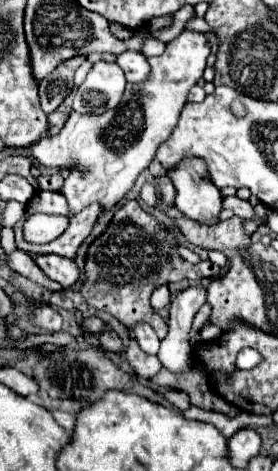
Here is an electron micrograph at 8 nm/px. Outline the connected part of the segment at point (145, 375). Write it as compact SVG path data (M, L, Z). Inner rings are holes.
M132 341L132 345L128 345L126 357L128 357L130 365L134 367L136 375L140 379L144 379L144 381L152 379L156 375L156 371L162 369L162 365L158 363L158 357L156 355L146 355L144 351L140 351L138 345L136 345L136 341Z

